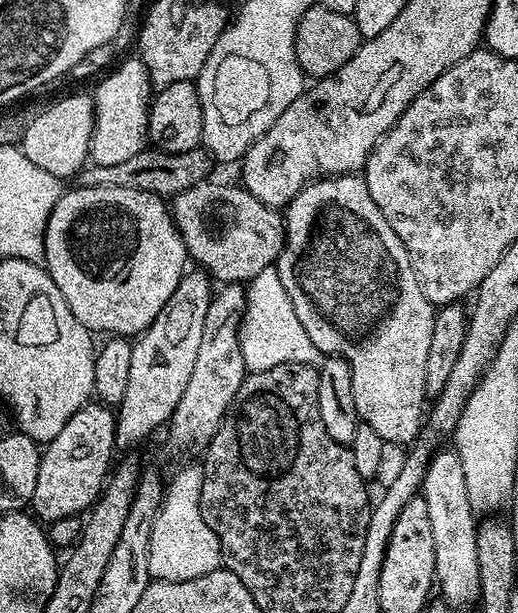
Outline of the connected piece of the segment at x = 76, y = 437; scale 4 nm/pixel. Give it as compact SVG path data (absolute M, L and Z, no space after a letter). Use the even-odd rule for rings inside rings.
M91 401L72 413L72 421L68 421L68 425L56 433L54 440L45 444L32 500L33 514L39 520L51 524L60 517L81 516L94 506L115 462L115 422L115 412L109 406Z

